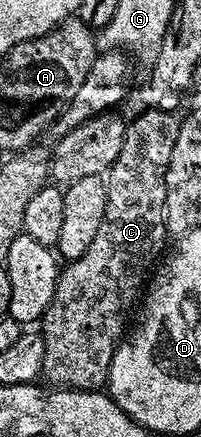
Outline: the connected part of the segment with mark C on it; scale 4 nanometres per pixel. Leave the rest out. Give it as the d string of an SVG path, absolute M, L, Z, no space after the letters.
M154 107L158 108L150 108L147 112L140 113L134 121L131 119L127 123L124 146L120 146L116 162L112 162L112 166L104 173L104 222L100 222L100 230L96 230L96 238L92 238L92 246L88 246L88 250L84 250L80 258L69 261L59 271L52 302L40 321L40 333L44 342L41 375L47 385L79 388L85 392L101 389L105 385L112 366L112 354L127 331L126 315L129 314L134 299L137 296L139 299L152 265L163 255L167 247L168 233L164 214L166 171L182 122L177 115L174 117L172 113L165 112L162 109L165 107Z

